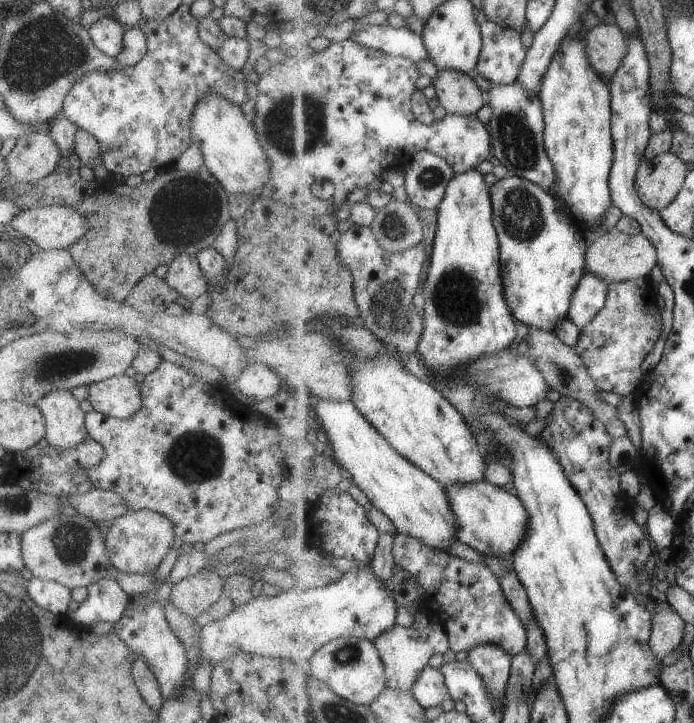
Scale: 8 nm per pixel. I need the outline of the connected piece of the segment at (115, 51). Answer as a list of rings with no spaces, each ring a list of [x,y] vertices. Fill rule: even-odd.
[[[111,16],[98,19],[87,30],[95,48],[109,58],[115,58],[121,52],[123,32],[123,25]]]

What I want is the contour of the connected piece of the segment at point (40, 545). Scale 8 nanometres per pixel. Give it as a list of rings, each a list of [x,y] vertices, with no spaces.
[[[59,511],[59,514],[43,520],[37,526],[32,526],[20,536],[24,567],[33,577],[57,582],[68,589],[86,587],[101,578],[112,577],[129,597],[149,592],[153,586],[153,571],[147,574],[123,574],[115,570],[107,558],[103,537],[99,534],[95,523],[76,513],[67,516]]]

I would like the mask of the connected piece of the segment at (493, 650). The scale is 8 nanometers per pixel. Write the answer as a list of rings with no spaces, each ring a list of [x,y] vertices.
[[[479,644],[469,650],[468,658],[475,670],[483,676],[493,696],[501,698],[510,681],[513,660],[511,654],[507,654],[507,650],[497,644]]]

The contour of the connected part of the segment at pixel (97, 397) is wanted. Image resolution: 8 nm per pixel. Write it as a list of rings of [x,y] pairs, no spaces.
[[[126,375],[85,385],[92,410],[117,420],[127,420],[141,408],[140,386]]]

